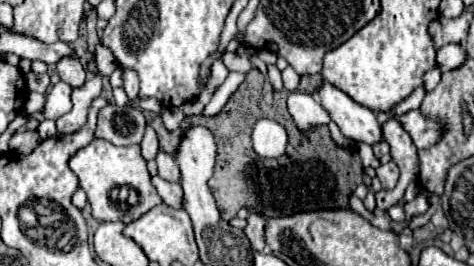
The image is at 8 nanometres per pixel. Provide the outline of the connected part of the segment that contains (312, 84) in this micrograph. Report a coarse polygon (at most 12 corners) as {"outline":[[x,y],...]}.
{"outline":[[302,75],[298,91],[316,93],[322,75]]}

